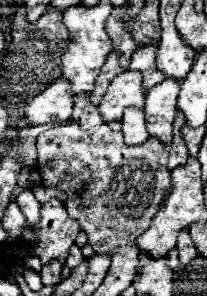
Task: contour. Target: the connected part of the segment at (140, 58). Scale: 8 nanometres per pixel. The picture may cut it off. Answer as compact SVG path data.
M158 44L140 46L130 60L130 68L140 70L144 76L144 90L152 88L154 84L158 84L166 78L164 72L160 72L156 66L156 50L158 50Z

